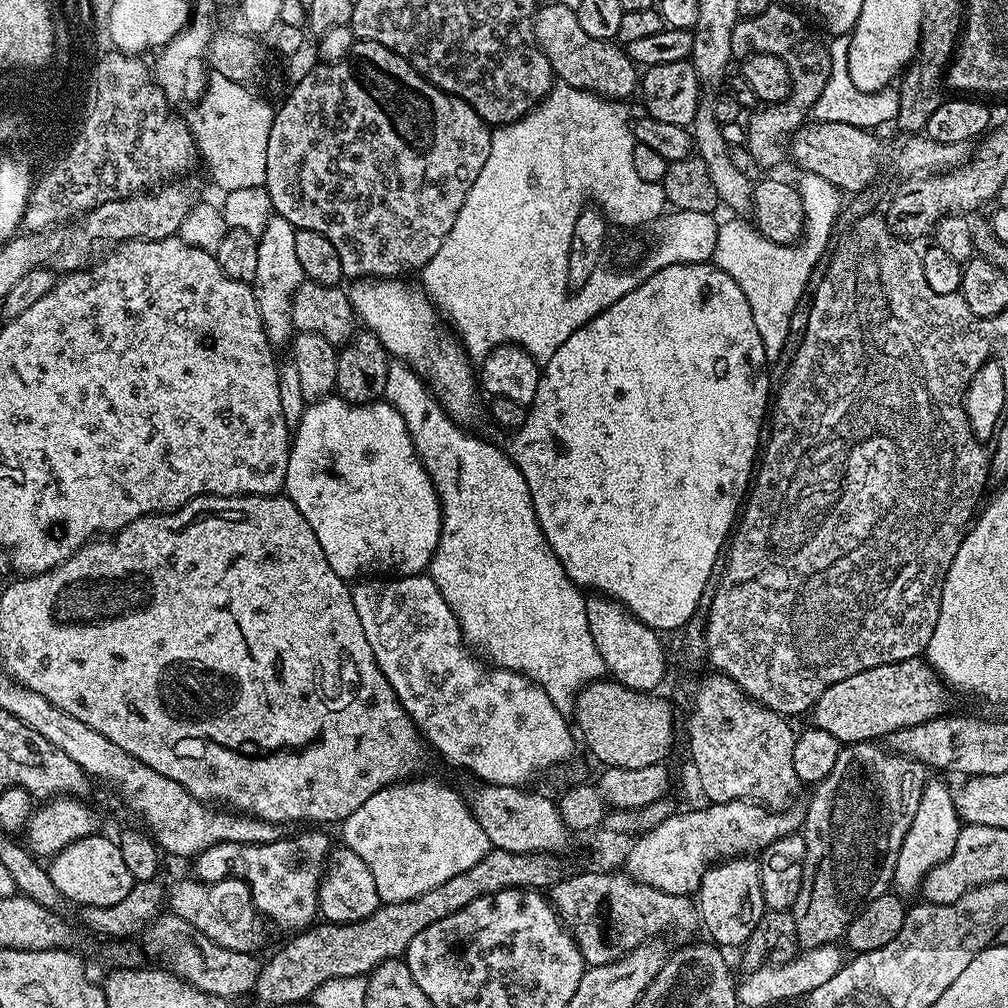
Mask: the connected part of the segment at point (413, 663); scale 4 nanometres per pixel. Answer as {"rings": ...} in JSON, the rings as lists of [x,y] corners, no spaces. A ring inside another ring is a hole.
{"rings":[[[431,575],[364,578],[353,583],[351,590],[358,618],[362,618],[362,630],[366,630],[370,650],[374,650],[382,674],[386,674],[394,694],[416,724],[421,737],[440,751],[442,759],[449,760],[456,768],[473,772],[477,781],[486,784],[524,786],[543,768],[552,768],[571,758],[574,732],[569,721],[568,724],[564,721],[567,720],[565,713],[554,706],[544,688],[523,672],[499,666],[487,668],[472,653],[475,651],[466,643],[454,610]]]}

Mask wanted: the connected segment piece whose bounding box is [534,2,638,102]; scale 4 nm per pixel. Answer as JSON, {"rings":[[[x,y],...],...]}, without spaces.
{"rings":[[[548,2],[545,8],[544,5],[537,7],[534,27],[536,30],[536,43],[539,44],[540,49],[546,54],[557,81],[569,84],[575,88],[581,88],[587,92],[593,92],[595,96],[606,96],[609,100],[624,102],[627,101],[627,96],[633,95],[635,97],[637,95],[637,65],[633,64],[627,51],[619,43],[590,38],[590,34],[586,34],[586,30],[582,30],[582,26],[578,22],[576,9]]]}

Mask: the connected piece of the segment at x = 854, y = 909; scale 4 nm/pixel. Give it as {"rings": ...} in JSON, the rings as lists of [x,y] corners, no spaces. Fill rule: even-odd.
{"rings":[[[865,742],[863,744],[843,745],[838,754],[838,762],[834,762],[834,770],[826,774],[826,778],[820,784],[815,785],[812,801],[808,804],[808,809],[802,812],[802,835],[806,846],[806,858],[804,859],[804,869],[802,870],[802,890],[798,890],[798,898],[790,909],[794,918],[794,926],[798,928],[797,945],[801,949],[816,948],[820,944],[836,944],[837,941],[847,933],[850,922],[856,917],[856,913],[870,903],[874,898],[878,898],[883,892],[889,891],[893,887],[892,879],[894,870],[898,862],[898,850],[902,850],[902,842],[906,838],[906,830],[910,830],[910,822],[914,822],[914,814],[918,810],[918,802],[922,802],[922,790],[930,779],[930,772],[925,765],[918,760],[911,760],[909,756],[893,754],[887,747],[876,742]]]}

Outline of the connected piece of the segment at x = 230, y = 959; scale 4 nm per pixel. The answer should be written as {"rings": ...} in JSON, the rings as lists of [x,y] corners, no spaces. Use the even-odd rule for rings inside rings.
{"rings":[[[173,914],[161,915],[143,929],[143,938],[142,948],[145,953],[155,952],[161,956],[169,972],[206,994],[241,998],[247,992],[249,995],[256,987],[262,964],[259,959],[255,960],[257,957],[253,953],[238,953],[216,945],[182,917]]]}

